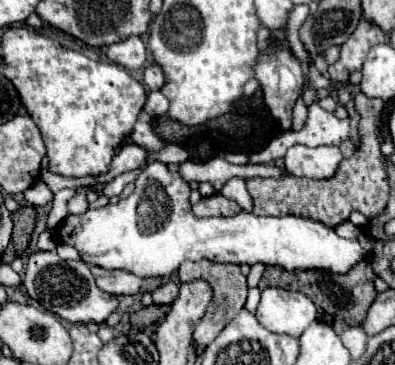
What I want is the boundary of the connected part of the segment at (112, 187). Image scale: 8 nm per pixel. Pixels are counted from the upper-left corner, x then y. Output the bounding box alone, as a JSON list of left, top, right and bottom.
[102,168,140,198]

